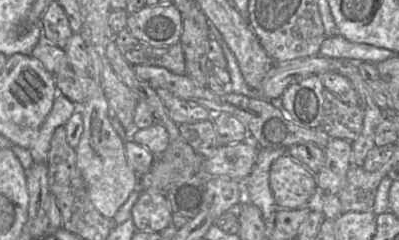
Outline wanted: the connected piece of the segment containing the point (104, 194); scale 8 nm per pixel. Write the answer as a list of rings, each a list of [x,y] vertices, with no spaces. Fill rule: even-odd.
[[[96,82],[96,93],[77,105],[77,111],[83,119],[83,132],[75,147],[77,167],[86,182],[93,205],[105,217],[113,218],[129,196],[139,188],[140,174],[128,163],[125,140],[111,124],[108,101],[100,84]]]

